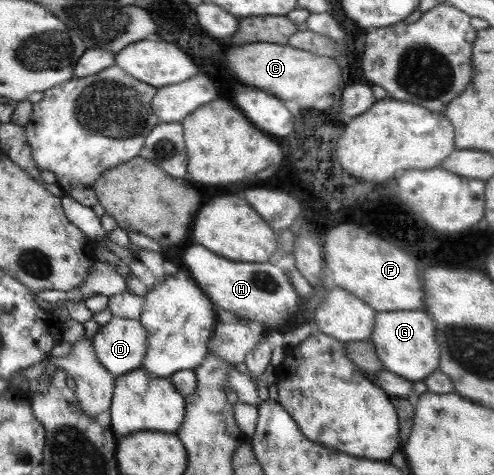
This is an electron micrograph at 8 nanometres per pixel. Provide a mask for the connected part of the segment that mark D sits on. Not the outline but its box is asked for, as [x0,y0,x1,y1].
[91,315,147,376]

